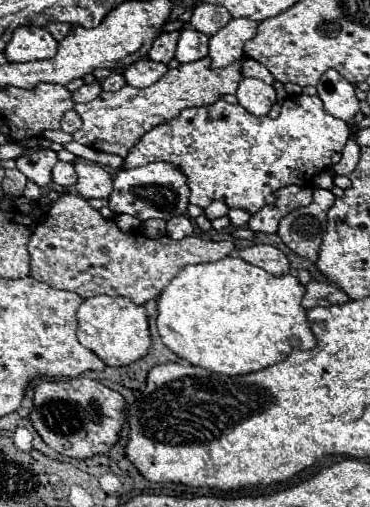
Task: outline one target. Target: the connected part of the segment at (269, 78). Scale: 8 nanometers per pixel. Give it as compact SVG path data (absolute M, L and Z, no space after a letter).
M245 59L243 65L241 65L241 75L243 77L255 77L255 79L261 79L263 83L267 85L273 85L273 75L267 71L267 67L263 67L261 63L253 61L253 59Z

